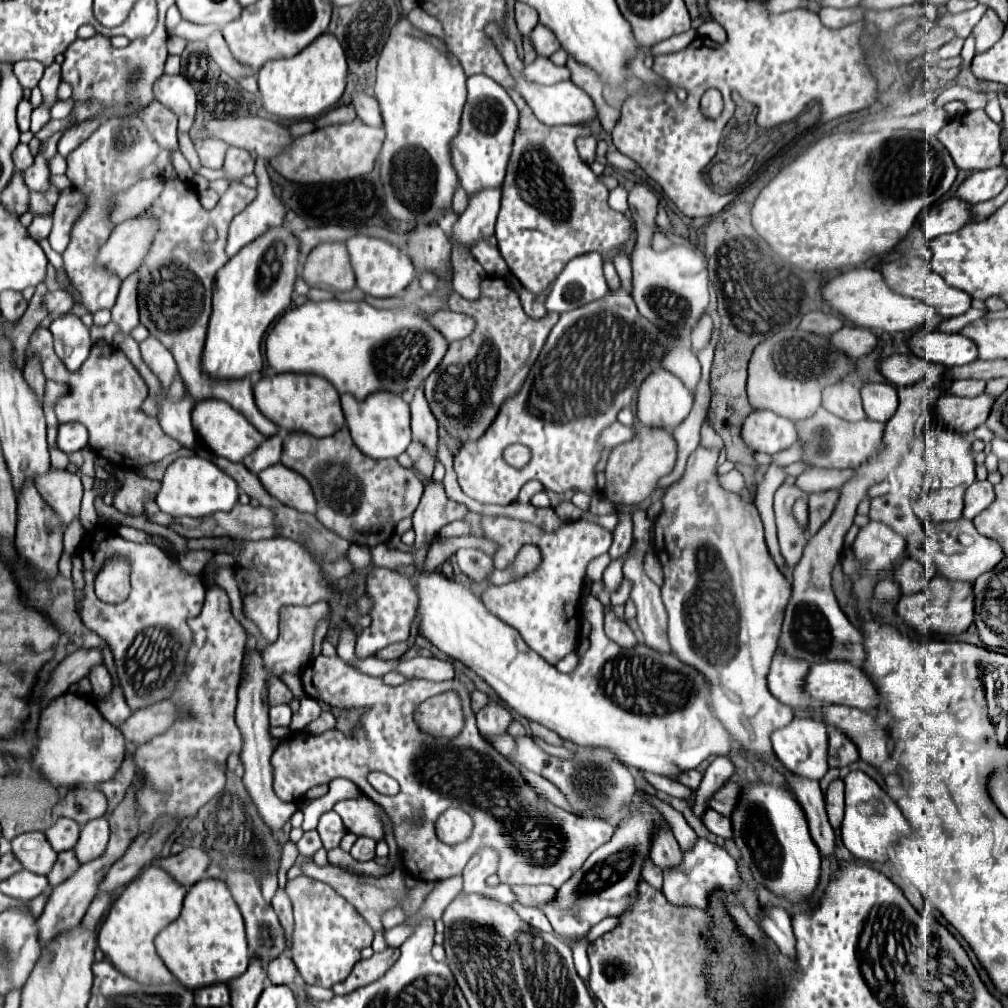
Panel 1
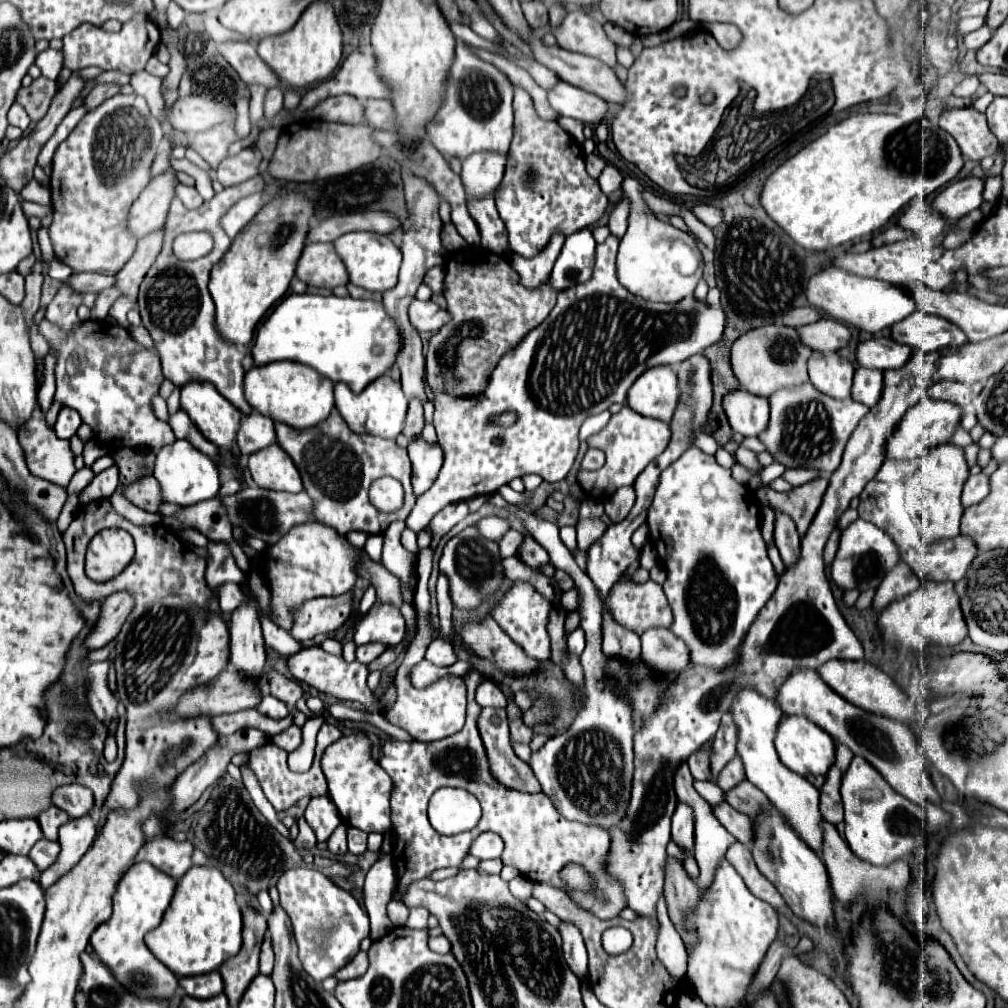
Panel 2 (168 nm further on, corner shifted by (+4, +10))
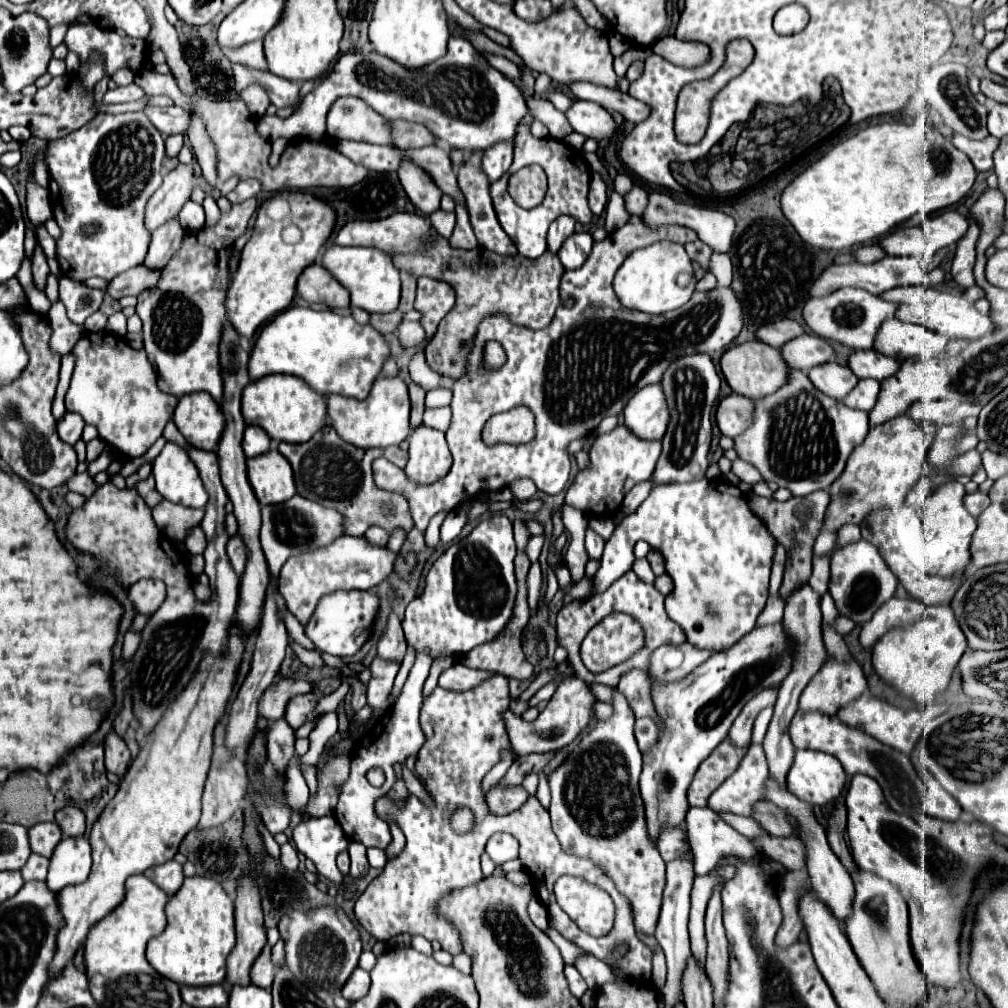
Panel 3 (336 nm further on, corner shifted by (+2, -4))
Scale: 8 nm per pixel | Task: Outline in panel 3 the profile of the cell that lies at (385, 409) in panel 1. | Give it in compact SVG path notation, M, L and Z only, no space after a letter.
M378 378L366 400L354 400L330 394L328 396L328 416L332 426L346 442L358 448L388 448L398 446L408 436L408 416L410 398L408 386L400 378Z

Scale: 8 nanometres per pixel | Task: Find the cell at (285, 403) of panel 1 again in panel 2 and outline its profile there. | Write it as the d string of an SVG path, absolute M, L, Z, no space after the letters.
M282 360L264 366L254 366L244 376L244 396L248 404L260 414L272 418L274 422L288 424L292 428L308 428L324 422L334 408L334 382L320 376L310 366Z

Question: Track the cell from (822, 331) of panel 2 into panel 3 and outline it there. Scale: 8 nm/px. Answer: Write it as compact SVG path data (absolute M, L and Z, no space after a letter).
M802 334L782 346L782 356L786 358L786 364L794 370L808 372L814 366L834 362L836 352L832 344L816 334Z

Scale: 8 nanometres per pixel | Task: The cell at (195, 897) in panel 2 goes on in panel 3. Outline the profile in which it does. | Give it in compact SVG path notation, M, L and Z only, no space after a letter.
M186 878L182 888L166 904L166 930L152 938L146 958L158 974L180 986L212 986L222 984L226 976L226 958L236 944L234 900L224 888L210 878Z

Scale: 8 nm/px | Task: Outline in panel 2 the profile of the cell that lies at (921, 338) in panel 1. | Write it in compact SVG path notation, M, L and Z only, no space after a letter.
M914 310L912 316L904 318L904 322L896 322L892 330L896 342L924 352L958 348L966 342L964 332L956 324L934 314L924 314L920 310Z

